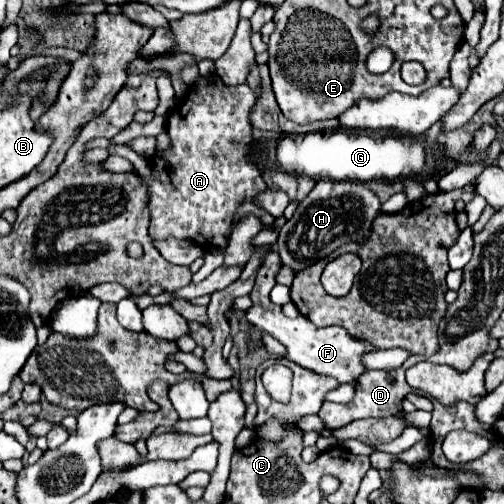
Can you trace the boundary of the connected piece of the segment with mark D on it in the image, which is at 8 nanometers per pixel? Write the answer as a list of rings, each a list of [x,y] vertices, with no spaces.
[[[411,356],[401,368],[385,372],[385,370],[369,370],[365,372],[357,382],[355,382],[355,398],[349,404],[333,404],[333,402],[323,402],[319,416],[325,420],[329,430],[337,430],[341,426],[347,426],[353,420],[363,420],[363,418],[381,418],[381,416],[393,416],[397,412],[401,412],[401,402],[405,400],[405,396],[409,392],[413,392],[413,388],[405,382],[405,370],[413,364],[417,364],[417,360],[425,360],[425,356]]]

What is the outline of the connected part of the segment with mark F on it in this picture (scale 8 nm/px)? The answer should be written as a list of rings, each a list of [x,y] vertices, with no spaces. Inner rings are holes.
[[[275,250],[269,252],[265,256],[263,266],[257,272],[257,278],[255,278],[255,286],[253,286],[253,292],[251,292],[253,306],[245,312],[247,322],[251,322],[253,326],[261,328],[263,332],[275,336],[287,348],[287,358],[291,362],[299,364],[301,368],[307,368],[307,370],[311,370],[315,374],[331,376],[331,378],[339,380],[339,384],[351,384],[351,382],[355,382],[367,370],[365,364],[363,364],[363,354],[375,352],[377,348],[371,348],[371,344],[367,344],[365,340],[359,340],[359,338],[351,336],[341,326],[329,326],[329,328],[317,330],[305,316],[287,318],[281,312],[281,306],[277,306],[277,304],[273,304],[269,300],[269,292],[275,286],[275,274],[279,272],[279,266],[281,266],[281,260],[279,260],[277,252]]]

